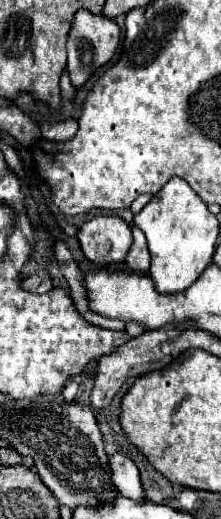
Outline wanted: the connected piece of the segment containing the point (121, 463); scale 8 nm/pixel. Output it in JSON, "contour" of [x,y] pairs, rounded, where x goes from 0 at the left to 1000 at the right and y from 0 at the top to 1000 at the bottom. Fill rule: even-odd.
{"contour":[[[507,873],[498,900],[507,900],[507,927],[534,938],[543,954],[561,954],[615,969],[670,965],[643,923],[633,923],[633,908],[597,884],[579,884],[543,873]]]}

